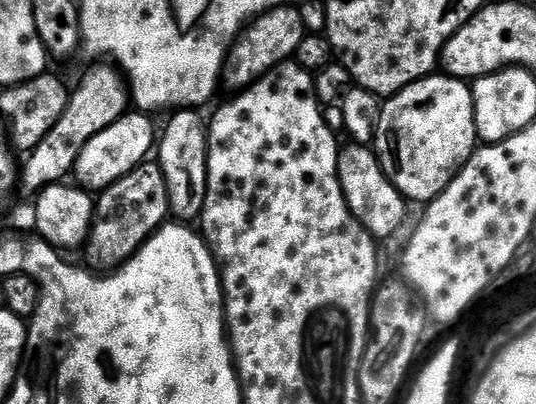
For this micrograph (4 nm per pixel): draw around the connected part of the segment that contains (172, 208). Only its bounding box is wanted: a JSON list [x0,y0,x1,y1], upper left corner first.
[159,107,209,223]

